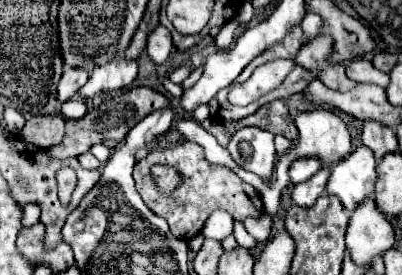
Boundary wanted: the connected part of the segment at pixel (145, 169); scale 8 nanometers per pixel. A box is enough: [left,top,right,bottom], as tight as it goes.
[134,142,264,240]

